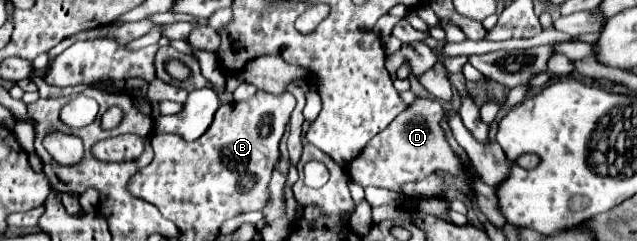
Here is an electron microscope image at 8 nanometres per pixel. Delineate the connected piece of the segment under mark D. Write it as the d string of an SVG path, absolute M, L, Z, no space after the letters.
M419 97L407 111L403 111L393 125L381 131L377 137L369 141L369 145L361 151L361 155L347 165L347 175L363 185L363 187L385 187L391 191L399 191L401 183L419 181L431 173L449 173L457 175L463 171L463 163L451 151L445 141L443 129L439 127L439 109L441 103L437 99Z

